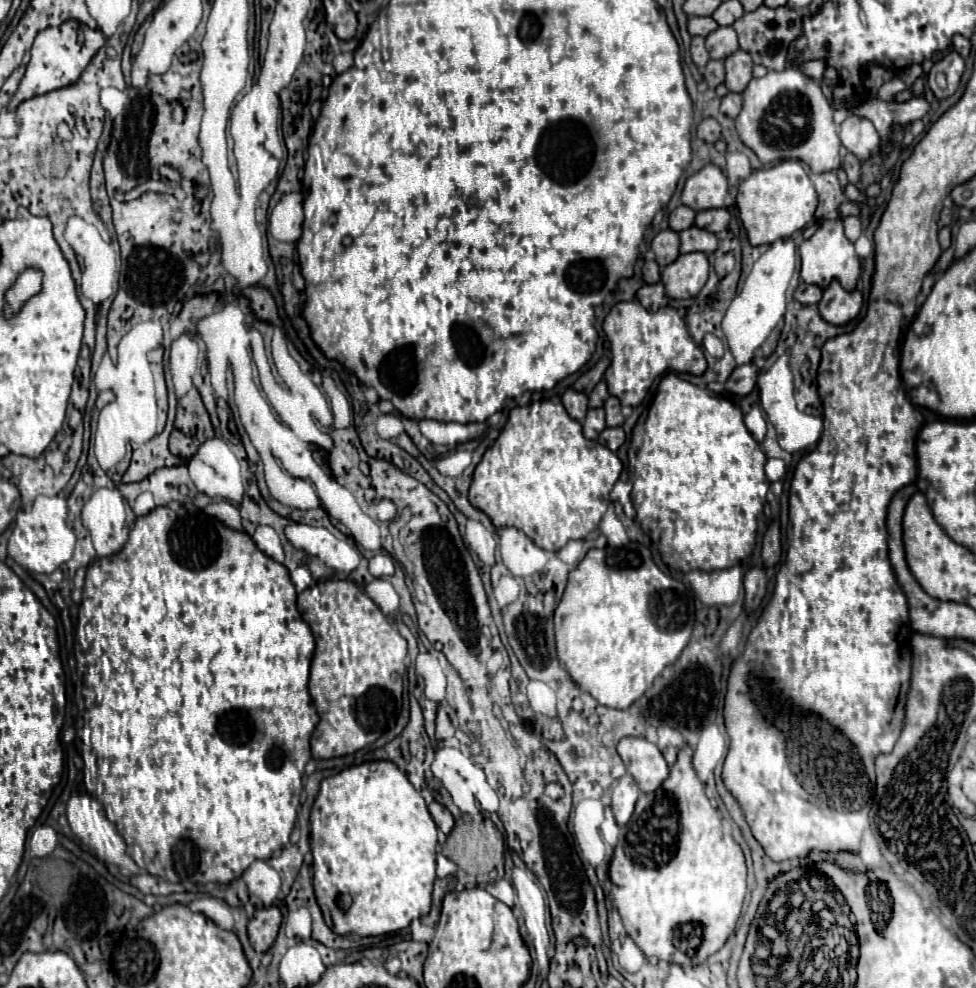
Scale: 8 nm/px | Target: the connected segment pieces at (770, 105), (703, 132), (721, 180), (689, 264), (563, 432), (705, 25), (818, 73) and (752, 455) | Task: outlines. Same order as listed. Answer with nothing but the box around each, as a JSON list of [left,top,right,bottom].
[[735,68,841,174],[697,118,721,144],[681,164,727,212],[661,252,709,298],[469,400,622,552],[687,16,717,36],[801,60,825,80],[629,373,769,572]]

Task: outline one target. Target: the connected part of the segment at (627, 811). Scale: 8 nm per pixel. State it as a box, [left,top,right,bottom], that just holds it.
[611,774,641,826]

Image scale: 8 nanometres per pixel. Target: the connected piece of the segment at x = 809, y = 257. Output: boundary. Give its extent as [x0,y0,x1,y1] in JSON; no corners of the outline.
[799,218,861,290]

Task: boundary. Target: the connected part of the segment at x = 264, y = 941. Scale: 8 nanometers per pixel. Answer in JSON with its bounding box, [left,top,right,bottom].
[247,906,283,952]

